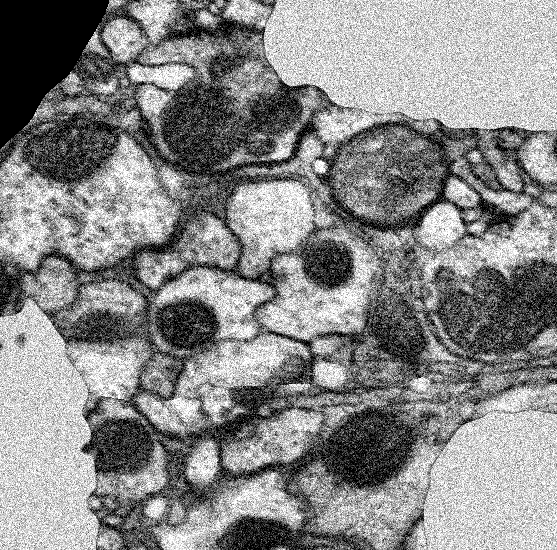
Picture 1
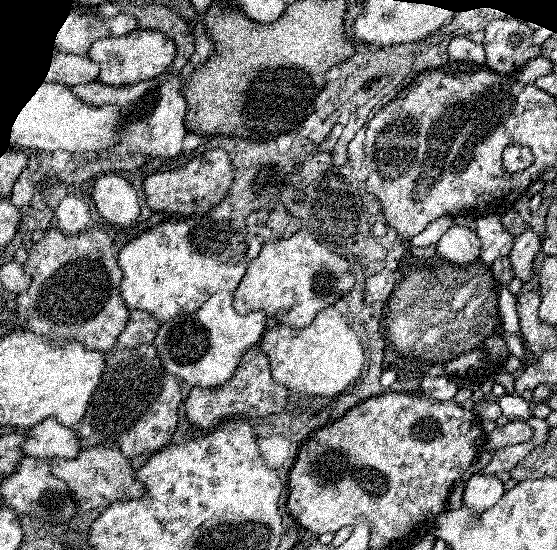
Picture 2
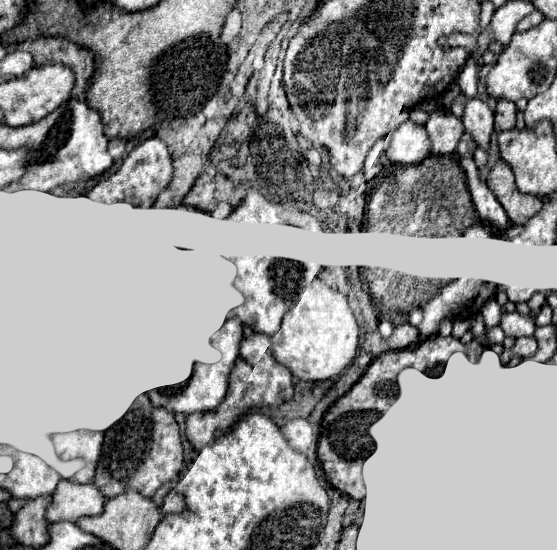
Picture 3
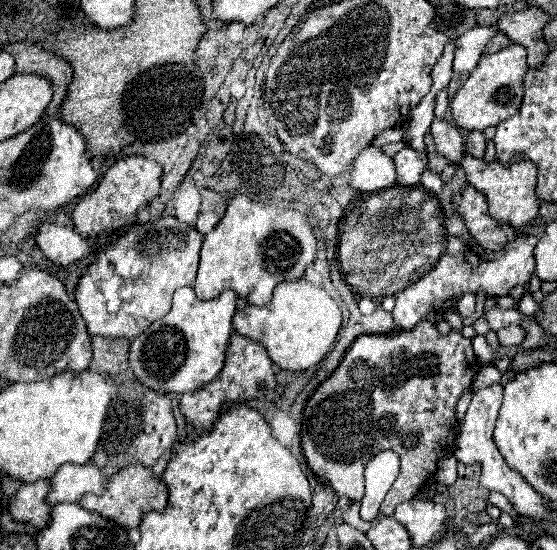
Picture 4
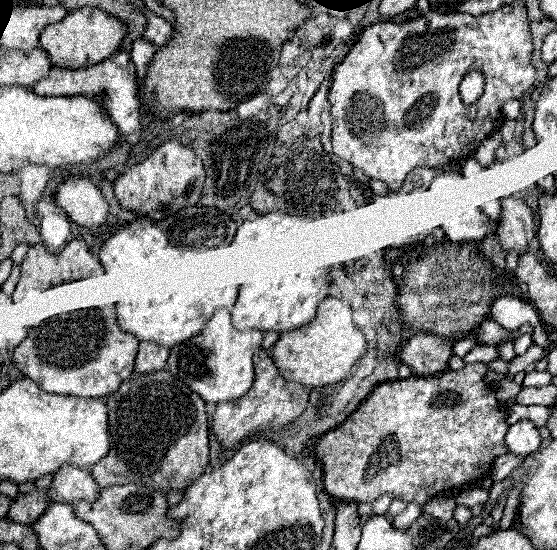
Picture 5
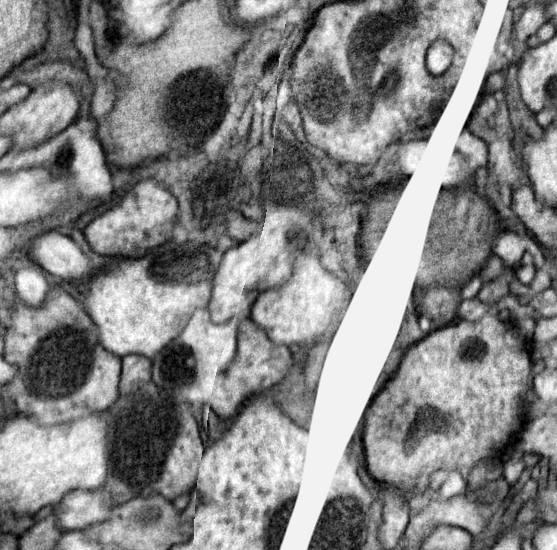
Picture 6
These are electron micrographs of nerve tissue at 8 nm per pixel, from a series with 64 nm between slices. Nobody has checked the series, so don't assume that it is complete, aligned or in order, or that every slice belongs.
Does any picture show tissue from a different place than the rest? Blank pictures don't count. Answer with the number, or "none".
none

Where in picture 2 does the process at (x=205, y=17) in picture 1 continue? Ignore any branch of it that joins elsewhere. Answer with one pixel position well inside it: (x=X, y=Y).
(x=422, y=548)

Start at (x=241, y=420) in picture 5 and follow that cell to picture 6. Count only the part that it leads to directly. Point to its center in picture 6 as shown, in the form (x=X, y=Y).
(x=259, y=364)

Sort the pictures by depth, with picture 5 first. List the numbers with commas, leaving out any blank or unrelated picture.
5, 6, 2, 3, 4, 1

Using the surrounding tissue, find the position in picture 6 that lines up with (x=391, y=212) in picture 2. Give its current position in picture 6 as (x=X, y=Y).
(x=338, y=150)

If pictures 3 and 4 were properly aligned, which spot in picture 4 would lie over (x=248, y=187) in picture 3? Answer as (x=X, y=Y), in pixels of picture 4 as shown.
(x=232, y=198)

